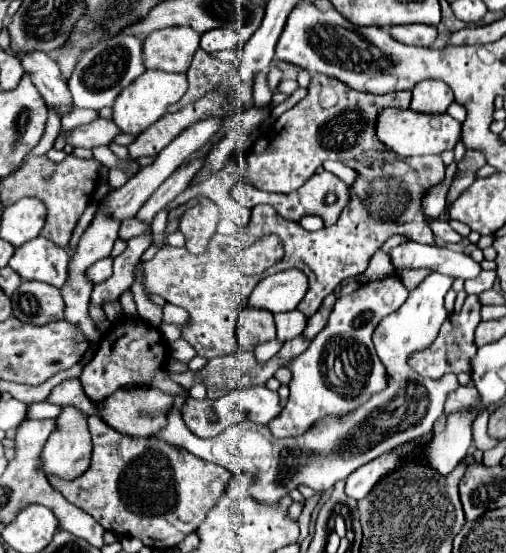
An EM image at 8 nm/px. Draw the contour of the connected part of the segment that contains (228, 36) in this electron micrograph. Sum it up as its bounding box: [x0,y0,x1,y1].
[200,28,238,52]

